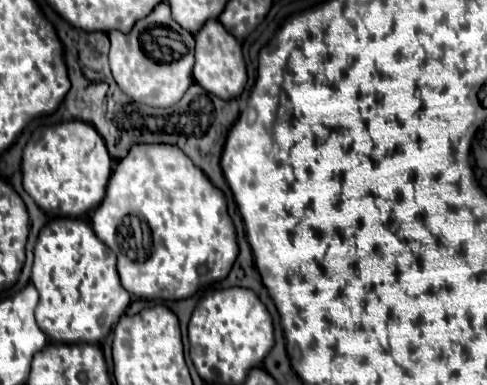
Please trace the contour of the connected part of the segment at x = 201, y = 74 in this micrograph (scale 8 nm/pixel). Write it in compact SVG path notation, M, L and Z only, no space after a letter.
M207 20L203 28L195 34L195 68L193 68L193 80L207 88L207 92L219 96L221 100L233 100L241 96L245 84L247 84L247 68L241 52L241 44L219 24L219 20Z

